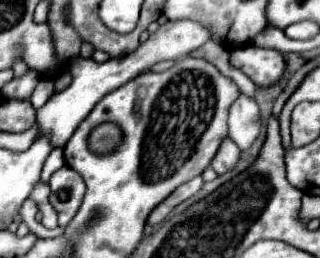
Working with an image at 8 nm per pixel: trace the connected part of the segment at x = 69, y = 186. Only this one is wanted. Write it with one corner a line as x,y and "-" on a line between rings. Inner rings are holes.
61,166
53,176
51,176
51,204
59,212
61,228
67,226
67,222
75,216
75,212
81,206
85,194
85,182
83,178
71,170
69,166

